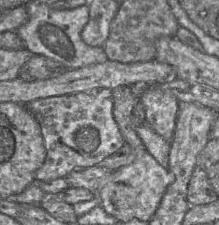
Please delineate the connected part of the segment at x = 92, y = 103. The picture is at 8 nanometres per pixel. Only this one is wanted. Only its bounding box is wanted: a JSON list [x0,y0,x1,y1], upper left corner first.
[25,88,125,182]

